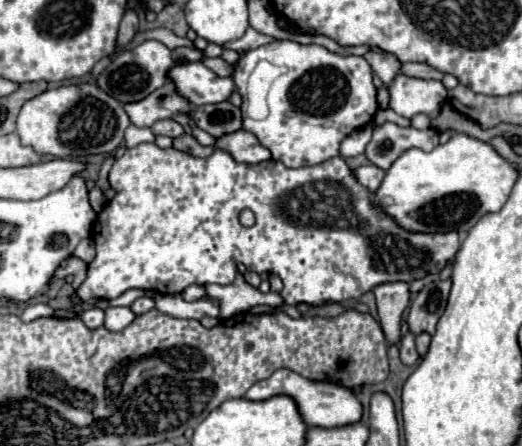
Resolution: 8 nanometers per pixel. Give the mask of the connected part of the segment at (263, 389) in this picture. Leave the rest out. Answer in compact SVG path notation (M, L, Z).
M282 368L282 370L276 370L270 378L262 380L262 382L256 382L244 398L248 400L266 400L270 396L276 396L276 394L286 394L286 396L292 396L298 404L298 410L304 418L304 422L308 426L348 426L348 424L354 424L354 422L360 422L362 418L362 412L364 412L364 406L362 402L356 398L356 394L346 388L346 386L338 386L338 384L332 384L332 382L310 382L308 378L302 378L298 372L290 370L290 368Z

